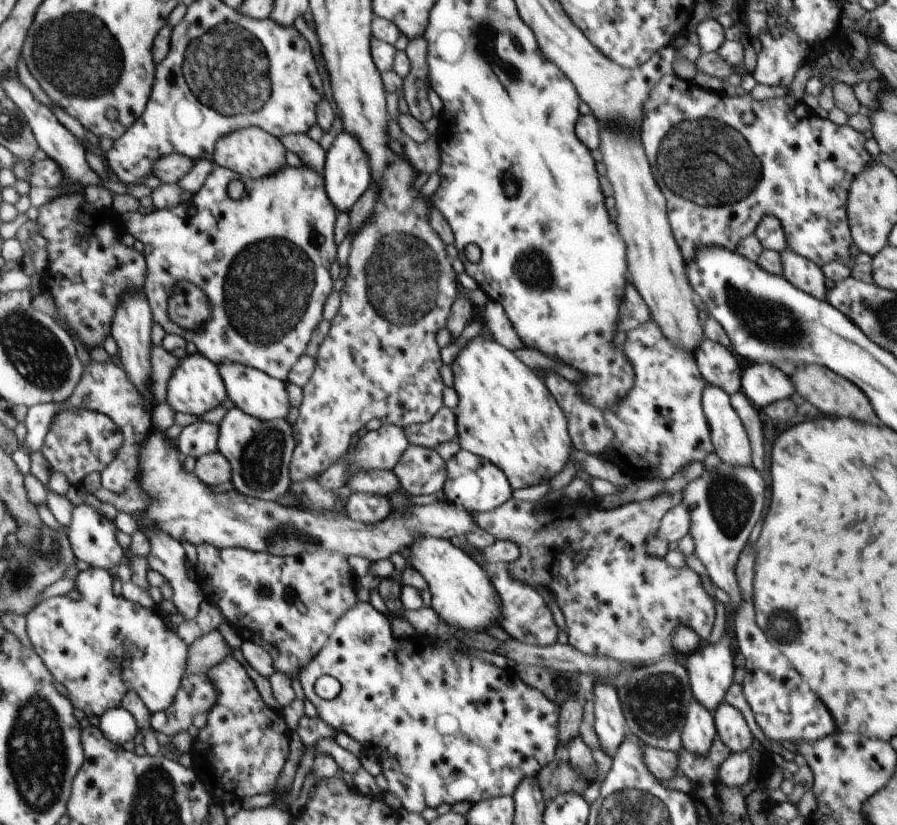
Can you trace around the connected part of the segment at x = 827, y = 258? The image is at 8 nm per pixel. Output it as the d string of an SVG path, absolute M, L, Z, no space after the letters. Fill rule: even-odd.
M676 74L662 76L662 80L654 86L653 94L646 100L645 110L645 120L641 124L642 130L640 131L641 139L644 141L645 153L649 157L657 184L662 188L668 200L669 223L672 225L677 244L684 254L685 262L694 260L696 248L704 248L704 246L708 248L708 246L718 245L720 248L730 249L730 252L736 252L738 242L744 240L746 236L754 235L766 216L773 216L778 223L781 223L789 249L807 258L816 266L823 267L834 261L850 262L852 237L847 215L848 192L850 192L852 180L858 174L862 174L870 162L874 162L874 158L868 156L864 148L864 142L866 142L864 134L860 134L850 125L838 126L829 118L816 116L804 102L790 95L763 101L754 100L750 93L738 97L728 96L724 92L712 92L712 90L702 88L694 80L684 80ZM748 110L754 112L756 116L750 126L746 126L742 120L742 114Z

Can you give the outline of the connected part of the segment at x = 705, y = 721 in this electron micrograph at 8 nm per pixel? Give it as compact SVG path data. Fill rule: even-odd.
M696 699L687 705L686 711L681 732L682 745L696 756L708 756L719 736L713 713Z

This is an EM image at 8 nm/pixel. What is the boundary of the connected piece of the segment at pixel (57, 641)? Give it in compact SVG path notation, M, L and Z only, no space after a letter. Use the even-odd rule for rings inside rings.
M90 567L80 572L76 587L81 592L81 600L72 600L67 594L52 597L36 606L28 616L30 638L35 649L56 680L67 688L70 700L88 717L101 718L110 709L122 707L130 692L138 692L153 713L168 710L177 702L182 680L189 674L191 645L152 608L145 608L126 596L118 596L118 588L114 588L114 576L109 569Z

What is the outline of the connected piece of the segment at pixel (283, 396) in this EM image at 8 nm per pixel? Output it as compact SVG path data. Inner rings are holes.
M226 362L220 365L222 376L225 377L230 399L242 410L260 420L286 420L290 408L290 396L286 381L273 377L270 373L243 364Z

